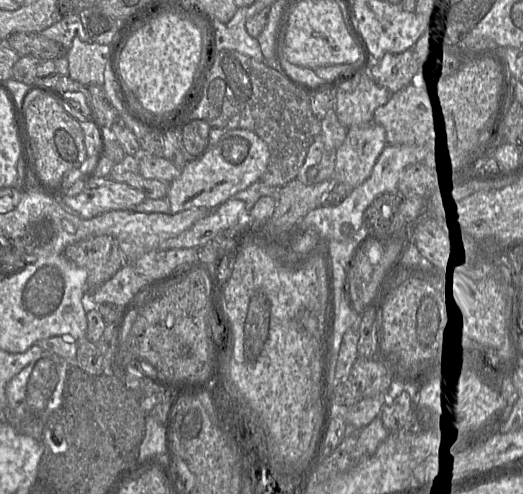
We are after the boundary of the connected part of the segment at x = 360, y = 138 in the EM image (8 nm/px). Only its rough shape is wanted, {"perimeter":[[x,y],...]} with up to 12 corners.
{"perimeter":[[374,122],[349,128],[334,180],[363,184],[386,145]]}

